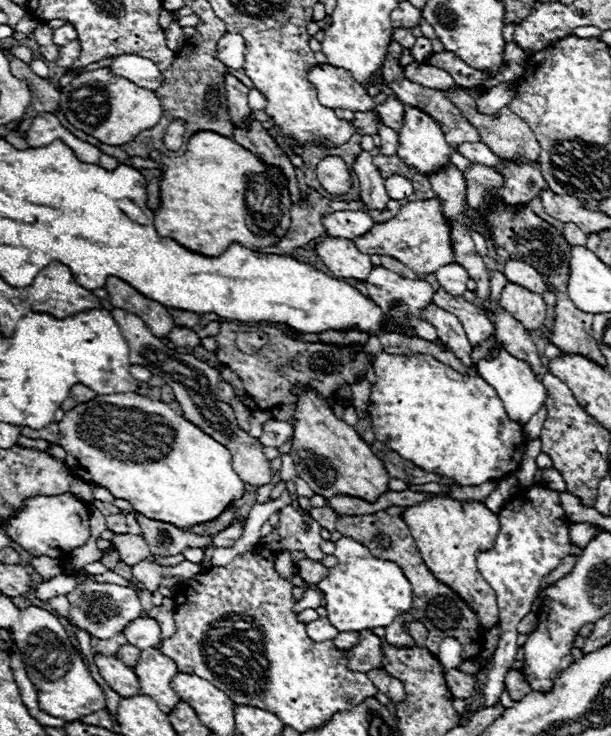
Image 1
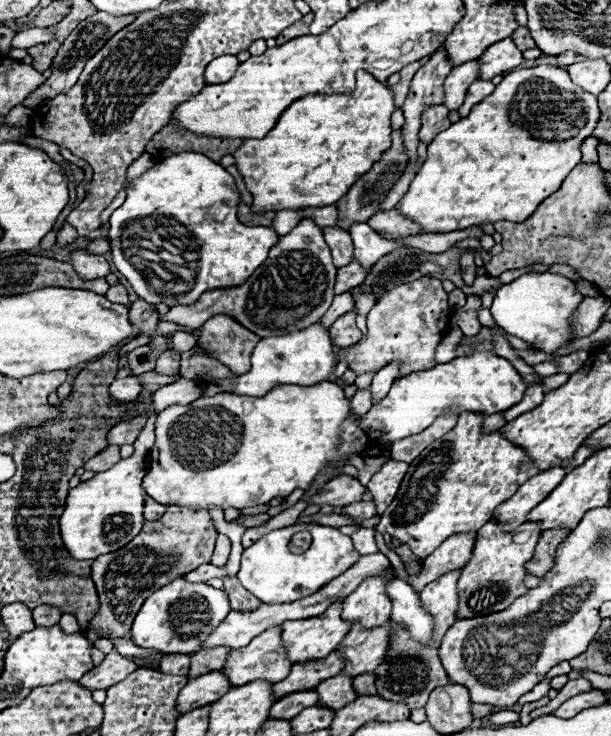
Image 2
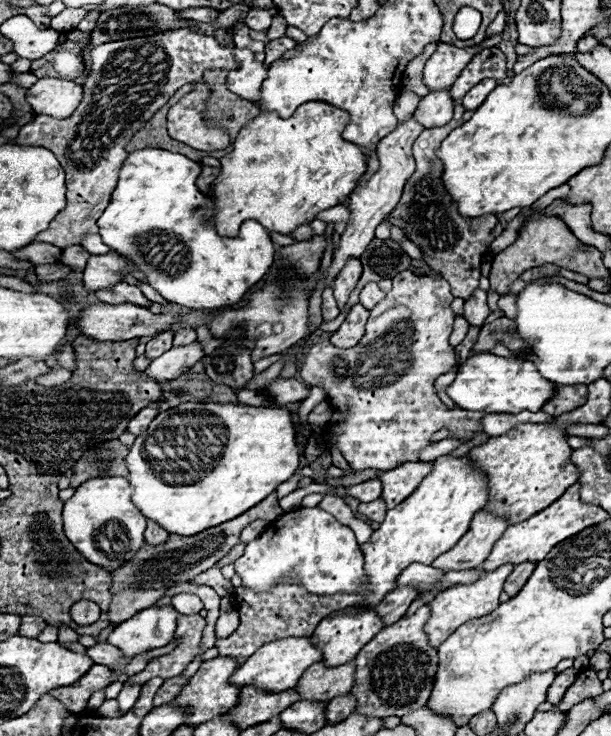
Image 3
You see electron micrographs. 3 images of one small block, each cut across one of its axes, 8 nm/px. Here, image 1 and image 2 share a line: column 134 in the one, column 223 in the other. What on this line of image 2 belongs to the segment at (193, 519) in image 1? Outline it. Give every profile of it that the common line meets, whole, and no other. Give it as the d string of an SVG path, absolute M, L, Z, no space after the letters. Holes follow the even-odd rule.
M480 352L454 358L452 362L438 364L426 372L412 372L396 380L388 396L374 404L364 416L350 416L350 402L342 388L334 382L322 382L316 386L276 386L262 398L238 394L202 396L186 406L174 404L158 414L154 428L156 442L148 452L148 474L144 476L142 486L150 498L164 506L188 506L196 510L252 508L268 504L276 496L286 498L294 488L306 490L328 462L342 468L356 452L366 448L390 448L394 440L420 434L444 412L496 414L518 404L524 392L526 384L508 360L494 356L492 352ZM344 442L362 444L358 448L342 448Z

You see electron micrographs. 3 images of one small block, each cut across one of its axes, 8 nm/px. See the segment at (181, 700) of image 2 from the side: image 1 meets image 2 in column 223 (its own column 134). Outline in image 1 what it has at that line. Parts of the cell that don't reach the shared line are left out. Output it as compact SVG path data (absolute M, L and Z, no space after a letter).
M94 656L98 670L102 674L102 678L108 682L108 686L122 698L130 698L142 692L140 682L134 674L134 670L126 664L122 664L118 658L108 658L108 656Z

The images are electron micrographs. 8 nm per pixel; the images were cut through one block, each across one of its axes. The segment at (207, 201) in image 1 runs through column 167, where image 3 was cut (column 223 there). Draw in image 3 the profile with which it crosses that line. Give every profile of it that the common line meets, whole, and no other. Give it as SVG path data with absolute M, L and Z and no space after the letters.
M306 102L290 118L262 112L256 116L232 144L232 152L220 158L220 176L214 182L214 222L220 236L234 236L244 220L256 220L270 232L288 234L300 222L312 222L314 216L326 208L338 206L356 188L356 182L366 172L366 158L360 146L342 138L350 114L326 102Z

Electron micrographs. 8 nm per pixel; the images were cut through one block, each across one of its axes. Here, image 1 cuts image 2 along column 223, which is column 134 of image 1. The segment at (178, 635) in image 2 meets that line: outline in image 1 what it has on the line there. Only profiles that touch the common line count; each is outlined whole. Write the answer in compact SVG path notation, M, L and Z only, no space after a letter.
M86 574L86 576L88 576L88 580L78 582L74 592L66 594L70 600L70 620L78 630L84 630L86 634L90 634L94 638L108 640L120 632L124 632L124 628L132 620L136 620L144 614L138 592L134 588L120 586L120 584L108 584L108 582L96 582L90 578L92 574Z

